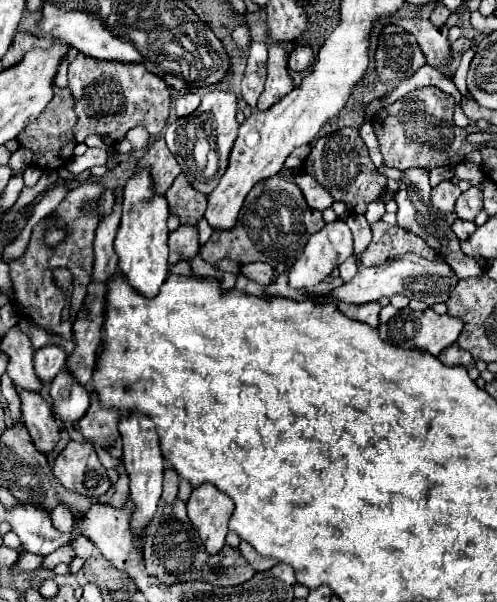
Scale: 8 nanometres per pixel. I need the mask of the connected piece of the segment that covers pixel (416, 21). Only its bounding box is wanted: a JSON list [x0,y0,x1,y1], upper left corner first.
[392,18,452,66]

